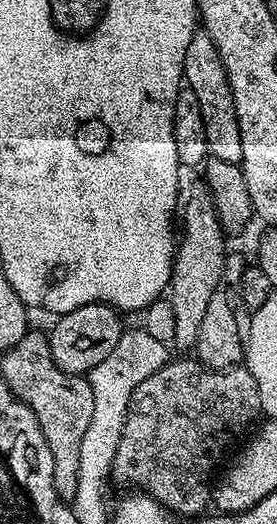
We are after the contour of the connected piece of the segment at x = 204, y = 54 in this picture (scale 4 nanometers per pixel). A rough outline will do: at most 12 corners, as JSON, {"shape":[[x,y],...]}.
{"shape":[[208,33],[186,46],[209,157],[239,164],[242,130],[222,58]]}

